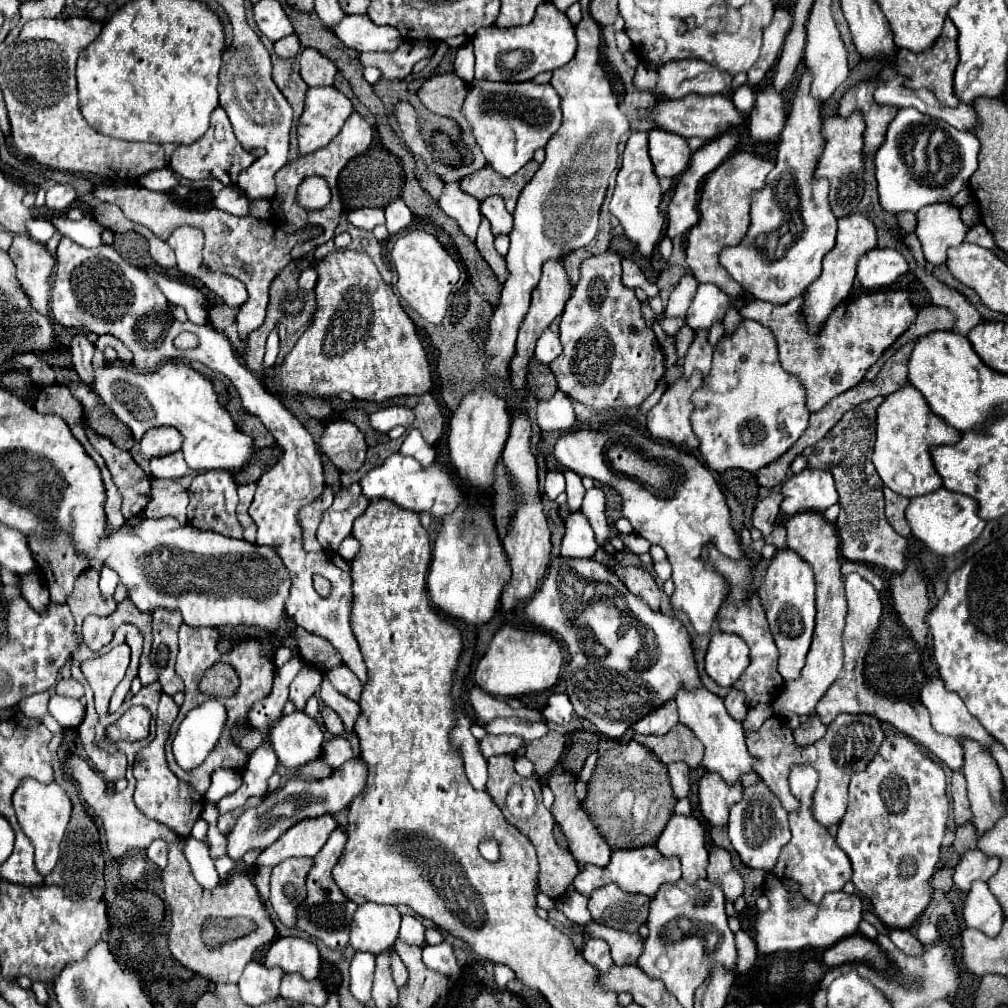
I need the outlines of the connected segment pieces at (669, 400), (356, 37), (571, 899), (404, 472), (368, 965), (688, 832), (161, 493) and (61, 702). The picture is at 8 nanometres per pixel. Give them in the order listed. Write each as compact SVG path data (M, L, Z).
M694 372L692 378L680 378L676 384L672 384L670 388L666 388L662 400L648 412L648 420L646 420L646 428L650 438L660 440L660 442L670 442L676 448L686 448L690 450L698 450L698 438L694 436L692 424L690 424L690 416L692 416L692 394L700 388L702 384L702 374Z
M366 14L344 16L334 26L334 34L358 52L394 52L404 42L398 28L378 26Z
M568 892L568 894L564 894L564 896L560 896L556 900L556 908L560 912L564 912L566 918L570 918L572 922L576 922L580 926L584 926L584 924L588 924L592 920L586 904L588 904L588 898L578 896L576 892Z
M392 454L382 466L372 468L360 480L360 484L362 484L362 494L370 500L388 498L402 508L412 508L414 512L426 510L438 518L450 514L464 500L464 492L456 480L456 476L448 474L448 470L442 464L434 462L424 470L414 458L408 458L402 454Z
M356 952L352 958L350 992L362 1004L370 1002L372 978L374 978L374 960L376 960L376 956L372 952Z
M674 814L658 838L656 848L664 856L680 858L682 878L688 884L696 884L698 880L706 878L708 850L704 842L704 828L694 816Z
M150 478L152 484L152 504L146 510L148 518L164 518L172 516L180 524L186 524L186 506L188 494L186 488L174 480Z
M52 696L48 704L48 712L58 720L62 728L76 728L84 720L84 706L74 698Z

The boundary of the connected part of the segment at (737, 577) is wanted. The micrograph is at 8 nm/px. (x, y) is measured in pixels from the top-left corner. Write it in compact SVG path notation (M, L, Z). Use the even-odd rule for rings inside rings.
M706 544L706 548L702 550L702 560L704 560L704 564L714 566L730 582L730 592L726 594L724 604L720 606L720 612L718 612L718 626L722 632L738 634L750 648L750 666L744 670L744 674L740 676L740 680L732 688L742 690L746 694L746 706L754 708L758 704L774 702L784 680L776 670L778 650L776 650L774 638L768 630L766 612L762 608L762 602L758 602L758 592L754 588L754 562L752 562L752 558L748 558L742 544L740 544L740 552L742 552L742 558L732 560L728 556L720 554L714 544Z

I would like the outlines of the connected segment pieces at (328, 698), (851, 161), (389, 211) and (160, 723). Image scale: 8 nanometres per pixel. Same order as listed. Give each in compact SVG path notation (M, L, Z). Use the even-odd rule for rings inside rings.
M324 678L324 680L322 680L320 698L324 700L324 704L326 704L326 706L330 706L330 708L332 708L332 710L342 718L346 734L348 734L348 736L352 736L352 734L354 734L354 724L356 724L358 716L362 714L362 712L360 712L358 702L352 702L352 700L348 700L346 696L342 696L340 692L336 692L336 690L332 688L332 684L330 684L330 680L328 680L328 678Z
M852 114L848 120L840 120L838 116L830 118L824 122L822 126L822 136L824 136L824 150L818 158L818 166L814 172L814 178L828 178L830 182L830 206L836 218L842 216L850 216L850 214L862 214L862 216L872 216L872 220L876 222L878 228L878 246L886 248L892 246L896 248L896 240L890 236L890 232L886 228L894 226L898 228L896 216L886 212L880 204L858 204L862 200L864 194L864 182L862 182L862 174L864 174L864 158L862 158L862 132L864 132L864 122L862 116Z
M390 204L386 206L384 212L386 212L386 228L390 234L400 232L402 228L410 226L410 222L414 220L414 214L406 204Z
M162 694L160 706L158 706L158 716L156 716L156 738L146 748L142 748L134 760L134 778L136 778L134 802L148 818L158 820L158 822L166 824L168 828L176 830L178 834L186 836L192 830L192 818L196 822L198 814L202 814L202 810L204 810L204 798L190 784L184 784L180 778L176 778L166 764L164 742L168 740L170 726L176 720L176 716L178 716L178 706L174 704L172 696Z

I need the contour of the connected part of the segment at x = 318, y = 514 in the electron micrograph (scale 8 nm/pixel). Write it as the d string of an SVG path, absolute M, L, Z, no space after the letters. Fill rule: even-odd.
M326 486L324 494L314 504L308 504L308 506L304 506L300 510L300 522L302 522L302 530L304 530L302 532L302 536L304 536L304 550L308 550L308 552L322 552L322 546L316 540L316 528L318 528L318 524L322 520L324 510L330 508L332 498L334 498L334 494Z

